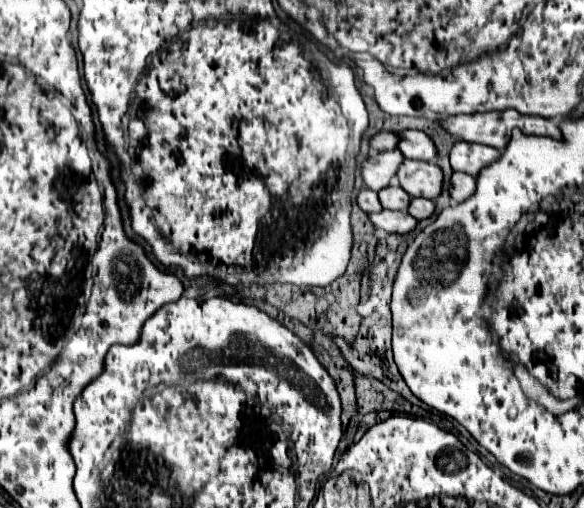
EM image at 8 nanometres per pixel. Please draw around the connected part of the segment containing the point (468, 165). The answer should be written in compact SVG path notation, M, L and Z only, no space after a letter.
M457 142L451 150L451 166L453 170L467 172L471 176L477 176L485 166L499 160L501 152L497 148L485 146L485 144L471 144L471 142Z

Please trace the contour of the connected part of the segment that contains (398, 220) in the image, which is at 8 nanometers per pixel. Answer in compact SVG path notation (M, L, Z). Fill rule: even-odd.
M381 210L377 214L369 214L369 218L377 228L395 232L395 234L407 234L407 232L415 230L415 226L419 222L409 212L395 212L395 210Z

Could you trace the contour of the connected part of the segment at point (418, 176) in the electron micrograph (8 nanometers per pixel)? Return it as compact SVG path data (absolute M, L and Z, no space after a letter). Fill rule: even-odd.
M405 160L397 176L399 176L403 190L409 192L413 198L435 200L441 194L443 170L433 162Z

